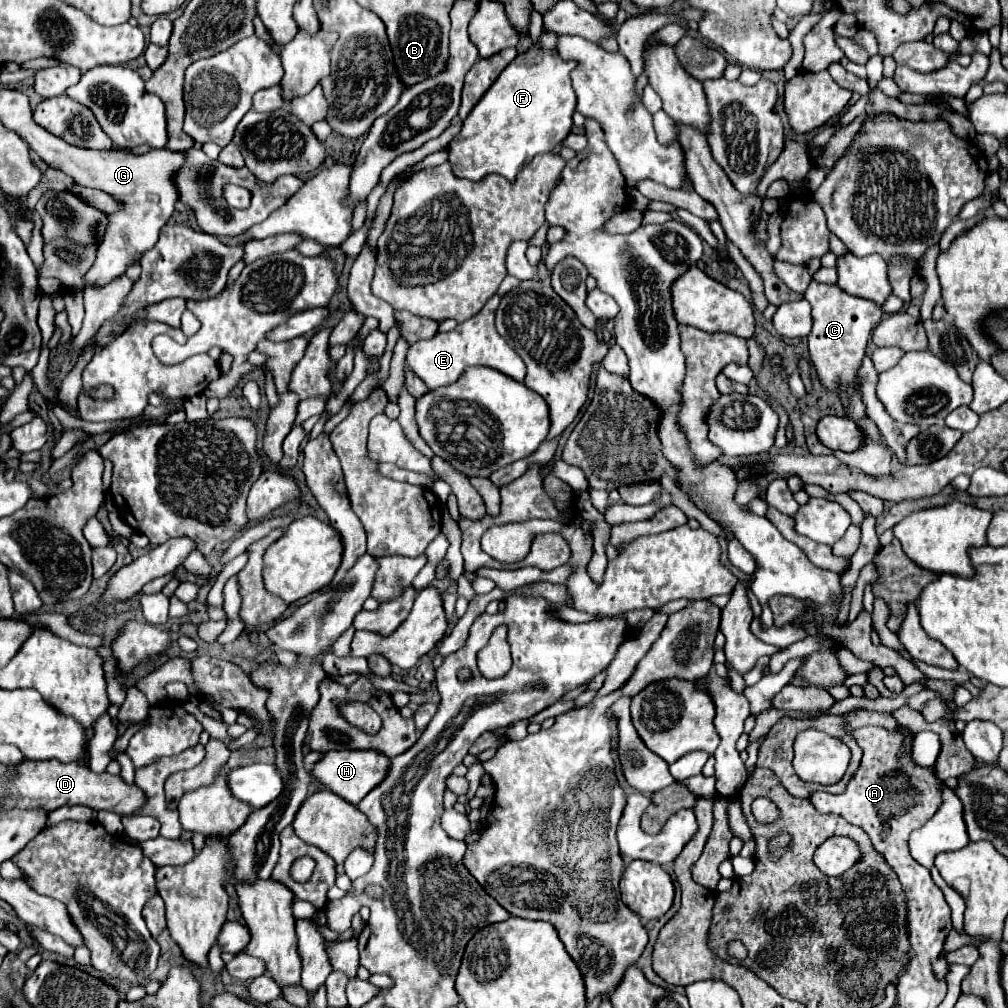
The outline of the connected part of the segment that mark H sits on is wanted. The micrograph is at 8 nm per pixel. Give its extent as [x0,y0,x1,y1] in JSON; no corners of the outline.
[312,749,390,805]

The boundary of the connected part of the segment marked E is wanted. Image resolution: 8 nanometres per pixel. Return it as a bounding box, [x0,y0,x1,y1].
[406,295,526,389]

